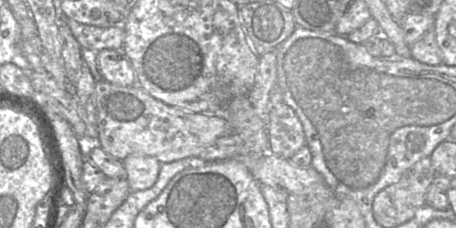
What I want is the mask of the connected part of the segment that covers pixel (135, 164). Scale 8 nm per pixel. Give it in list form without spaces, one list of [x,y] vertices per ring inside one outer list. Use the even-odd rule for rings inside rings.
[[[130,155],[123,161],[130,191],[145,190],[154,185],[161,163],[154,157]]]

